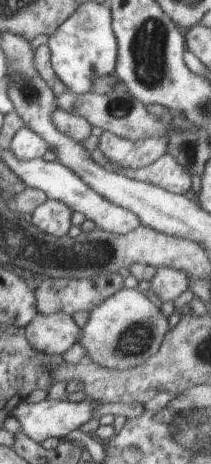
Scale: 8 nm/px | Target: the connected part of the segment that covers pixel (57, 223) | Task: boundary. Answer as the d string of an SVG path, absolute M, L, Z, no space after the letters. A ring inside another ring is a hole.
M48 198L33 209L30 223L41 232L61 238L67 235L72 226L71 217L72 210L67 205Z

